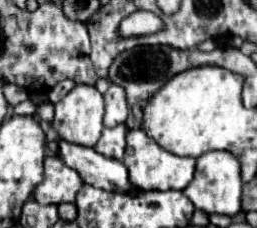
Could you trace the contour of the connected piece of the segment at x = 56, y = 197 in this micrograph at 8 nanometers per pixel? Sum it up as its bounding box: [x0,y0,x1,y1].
[33,157,83,205]

